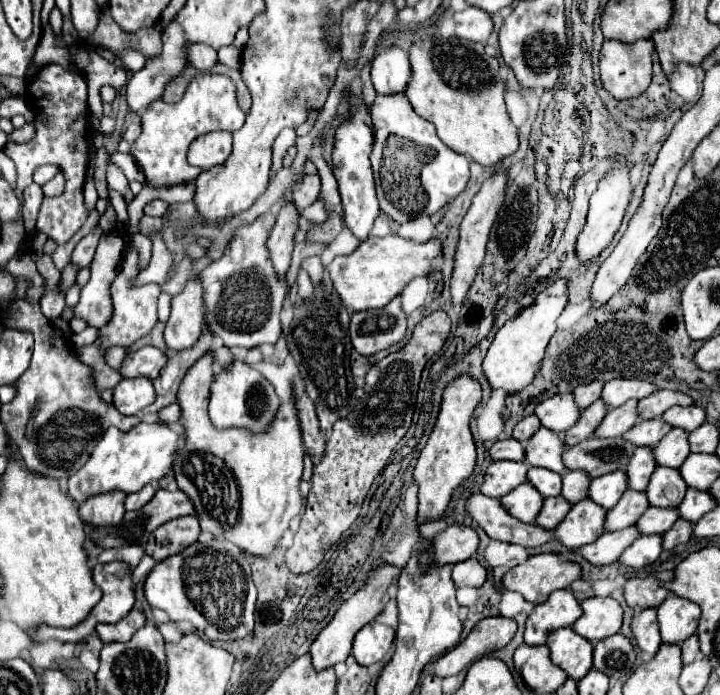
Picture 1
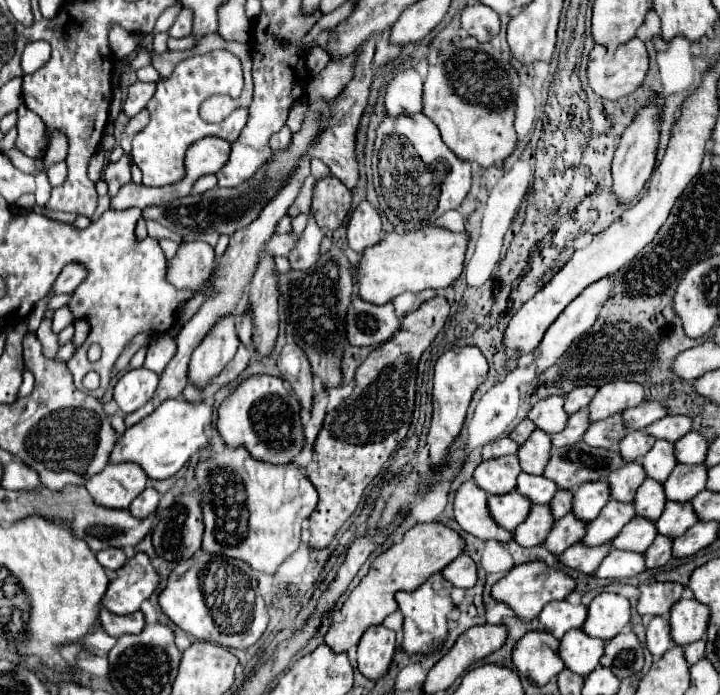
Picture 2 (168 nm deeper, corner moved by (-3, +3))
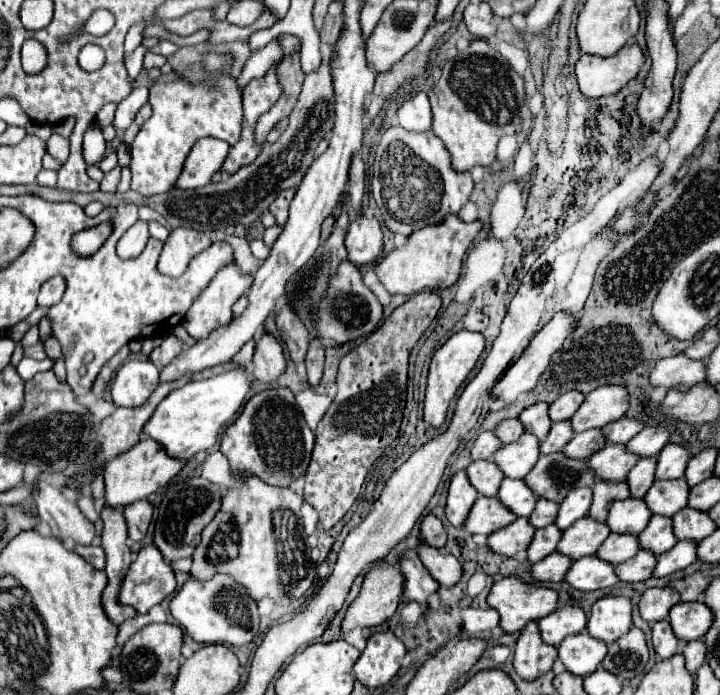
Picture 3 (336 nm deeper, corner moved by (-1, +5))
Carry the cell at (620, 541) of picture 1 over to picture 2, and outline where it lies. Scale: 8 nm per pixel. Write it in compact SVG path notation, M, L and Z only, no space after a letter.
M576 543L572 547L568 547L562 555L558 555L558 563L576 569L580 573L592 575L594 569L598 567L598 563L602 563L602 557L612 549L610 543L602 545L602 547L586 547L582 543Z

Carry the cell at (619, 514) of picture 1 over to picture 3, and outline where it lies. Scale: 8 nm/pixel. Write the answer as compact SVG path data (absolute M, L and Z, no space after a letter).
M584 517L564 531L558 551L572 559L594 555L608 535L610 527L606 523L596 521L594 517Z

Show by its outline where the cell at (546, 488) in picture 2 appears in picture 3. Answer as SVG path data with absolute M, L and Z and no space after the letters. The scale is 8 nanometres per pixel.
M504 479L502 487L498 491L498 499L512 509L518 517L528 517L532 513L532 507L536 505L536 493L528 489L528 485L522 479Z

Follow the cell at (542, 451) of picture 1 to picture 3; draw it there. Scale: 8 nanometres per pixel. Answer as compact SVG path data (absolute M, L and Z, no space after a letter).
M524 433L520 441L502 445L500 451L496 451L494 461L504 471L506 477L524 479L536 465L538 457L540 457L540 441L532 433Z

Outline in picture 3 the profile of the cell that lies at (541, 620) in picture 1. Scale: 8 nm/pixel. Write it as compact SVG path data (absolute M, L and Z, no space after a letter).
M566 605L566 607L560 607L560 609L552 611L550 615L542 617L538 621L538 625L540 625L544 641L548 645L558 647L564 637L578 635L580 631L586 629L586 615L580 607Z

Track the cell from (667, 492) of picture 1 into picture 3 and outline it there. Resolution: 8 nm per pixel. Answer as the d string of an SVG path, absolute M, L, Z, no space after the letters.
M628 497L624 501L614 501L610 515L606 519L612 533L640 533L648 525L652 511L638 497Z

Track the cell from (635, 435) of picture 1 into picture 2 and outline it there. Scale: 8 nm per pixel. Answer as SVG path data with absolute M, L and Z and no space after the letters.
M628 431L618 445L618 453L622 455L624 463L630 463L642 459L652 445L654 445L654 437L646 435L646 431Z

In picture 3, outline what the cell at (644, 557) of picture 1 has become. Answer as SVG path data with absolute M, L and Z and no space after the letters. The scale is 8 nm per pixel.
M596 555L574 561L564 581L580 591L594 591L620 583L620 579L616 577L616 565L610 561L600 561L600 557Z

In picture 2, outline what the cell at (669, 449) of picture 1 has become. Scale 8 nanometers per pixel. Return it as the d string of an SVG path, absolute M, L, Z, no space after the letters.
M656 441L654 447L642 457L642 467L646 471L646 477L664 483L670 475L670 471L676 467L674 457L674 443L668 441Z

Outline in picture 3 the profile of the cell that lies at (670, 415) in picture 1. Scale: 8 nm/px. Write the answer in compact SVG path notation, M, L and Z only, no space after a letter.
M644 427L636 437L632 437L632 441L626 443L626 449L640 457L658 457L668 439L670 431L666 427Z

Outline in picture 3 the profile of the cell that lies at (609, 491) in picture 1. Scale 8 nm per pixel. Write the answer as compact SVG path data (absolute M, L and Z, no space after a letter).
M580 487L580 489L572 489L572 493L568 493L560 505L558 517L556 517L556 525L558 529L568 529L574 521L582 519L588 515L588 509L592 505L592 489L590 487Z

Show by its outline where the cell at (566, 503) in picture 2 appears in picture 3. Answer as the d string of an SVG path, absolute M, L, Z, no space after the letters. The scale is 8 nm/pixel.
M538 499L532 515L530 515L530 523L536 527L536 529L542 529L550 523L554 523L556 519L556 513L558 513L560 505L556 501L548 501L548 499Z

